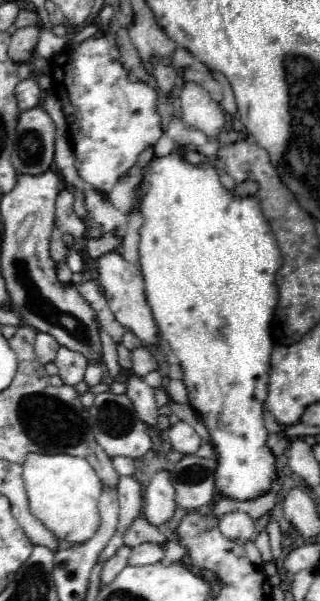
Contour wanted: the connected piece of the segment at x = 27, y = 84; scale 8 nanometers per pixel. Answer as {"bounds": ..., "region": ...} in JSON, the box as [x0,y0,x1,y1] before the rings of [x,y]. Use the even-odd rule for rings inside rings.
{"bounds":[16,77,42,111],"region":[[[28,77],[16,85],[16,97],[18,97],[20,111],[36,107],[40,103],[40,95],[42,95],[42,89],[38,87],[34,77]]]}

